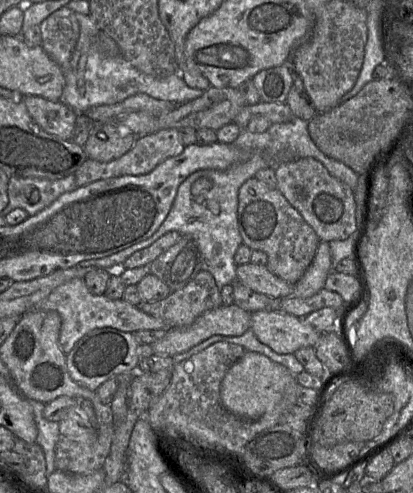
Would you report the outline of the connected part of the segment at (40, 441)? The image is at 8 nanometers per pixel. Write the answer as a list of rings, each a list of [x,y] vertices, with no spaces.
[[[27,399],[33,409],[34,421],[37,427],[36,442],[42,449],[46,460],[46,475],[51,475],[55,469],[55,446],[60,438],[59,422],[48,421],[43,417],[45,404]]]

